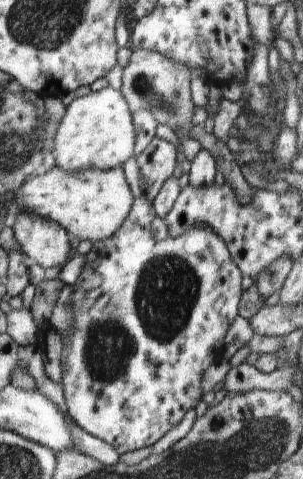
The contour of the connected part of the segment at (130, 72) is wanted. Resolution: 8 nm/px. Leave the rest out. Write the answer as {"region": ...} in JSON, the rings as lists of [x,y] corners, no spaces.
{"region":[[[136,48],[133,49],[129,57],[128,65],[123,68],[124,72],[120,91],[128,104],[130,113],[134,115],[140,110],[152,112],[157,124],[162,123],[162,125],[168,125],[168,127],[172,127],[176,131],[177,139],[183,136],[187,137],[191,127],[194,126],[191,119],[195,108],[195,105],[192,103],[192,98],[189,96],[189,67],[183,63],[172,61],[160,52]]]}

